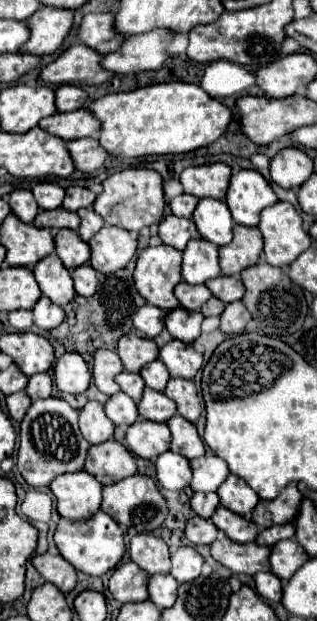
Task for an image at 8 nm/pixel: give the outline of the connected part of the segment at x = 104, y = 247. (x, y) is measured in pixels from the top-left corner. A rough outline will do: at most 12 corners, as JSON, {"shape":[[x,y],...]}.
{"shape":[[105,225],[89,241],[91,267],[123,269],[137,251],[129,231]]}

